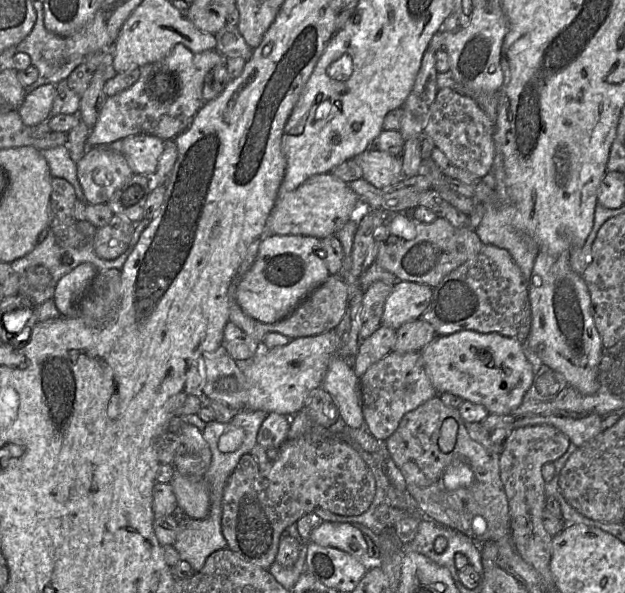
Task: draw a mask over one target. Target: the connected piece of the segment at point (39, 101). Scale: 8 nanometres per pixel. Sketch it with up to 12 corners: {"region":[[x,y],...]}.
{"region":[[53,84],[29,92],[18,111],[26,126],[46,121],[56,96]]}

